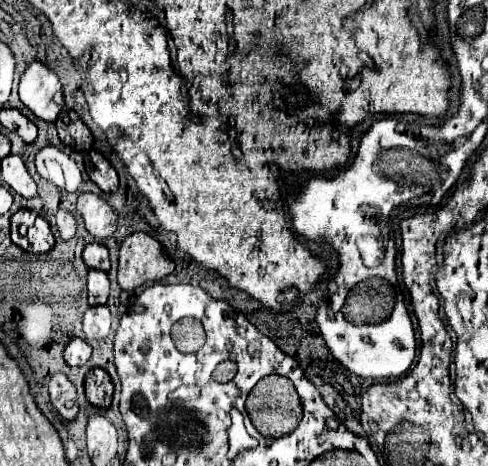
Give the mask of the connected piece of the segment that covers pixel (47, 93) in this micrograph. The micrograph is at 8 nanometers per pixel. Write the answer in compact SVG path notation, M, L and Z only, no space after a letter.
M33 61L21 75L19 99L35 117L53 123L63 109L61 81L49 67Z

